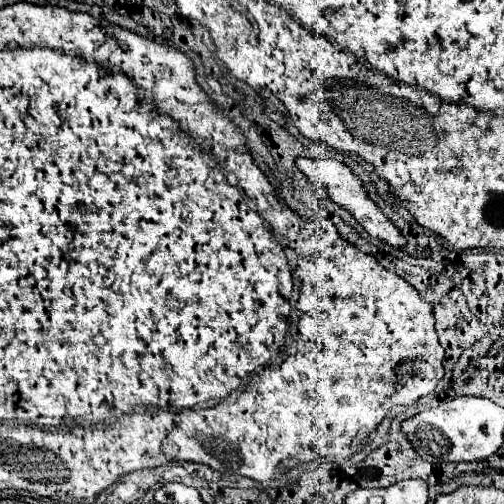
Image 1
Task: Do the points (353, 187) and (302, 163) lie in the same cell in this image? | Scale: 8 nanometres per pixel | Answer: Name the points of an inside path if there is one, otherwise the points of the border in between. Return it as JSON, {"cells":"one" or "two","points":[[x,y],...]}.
{"cells":"one","points":[[323,172]]}

